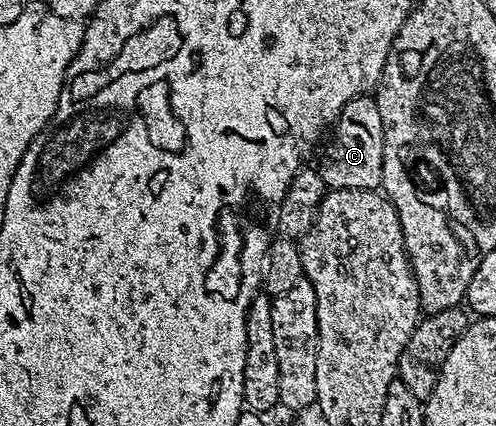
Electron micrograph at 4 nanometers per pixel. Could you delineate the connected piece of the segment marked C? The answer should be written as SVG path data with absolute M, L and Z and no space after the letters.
M359 96L344 104L329 138L322 159L316 163L318 175L327 187L332 190L378 190L384 168L384 128L377 101L370 96Z

